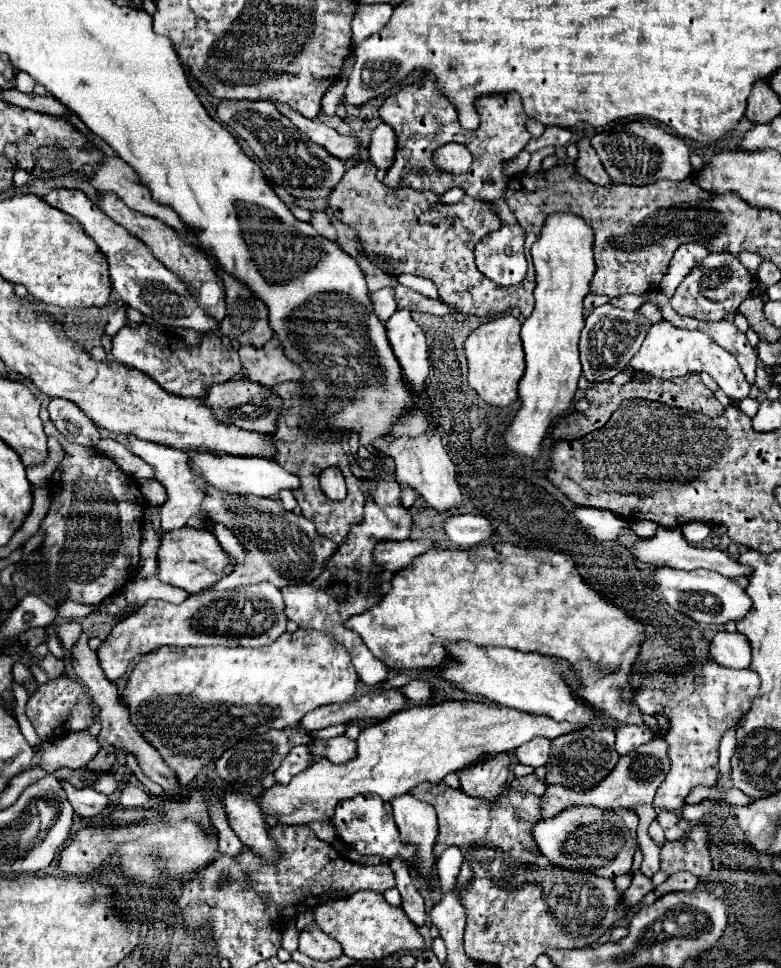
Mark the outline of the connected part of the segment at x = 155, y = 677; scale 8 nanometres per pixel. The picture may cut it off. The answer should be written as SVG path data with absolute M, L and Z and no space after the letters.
M297 630L297 632L285 632L283 636L279 636L279 640L275 640L269 646L261 646L261 648L227 648L227 646L209 646L209 648L159 648L155 652L149 652L147 656L141 658L141 662L137 664L137 668L129 674L127 680L127 688L123 690L123 702L131 712L131 722L139 728L139 732L145 736L145 740L149 740L159 754L163 756L163 760L167 762L169 768L175 770L175 774L179 776L179 782L183 786L189 786L193 782L193 778L209 764L213 764L227 748L235 746L239 740L251 736L251 734L263 734L271 728L287 728L287 726L295 726L299 724L299 720L319 708L319 706L327 706L327 704L343 704L349 702L355 696L357 690L357 682L359 676L355 672L355 666L351 662L351 654L347 652L347 648L343 644L339 644L335 640L333 634L327 632L317 632L317 630Z

